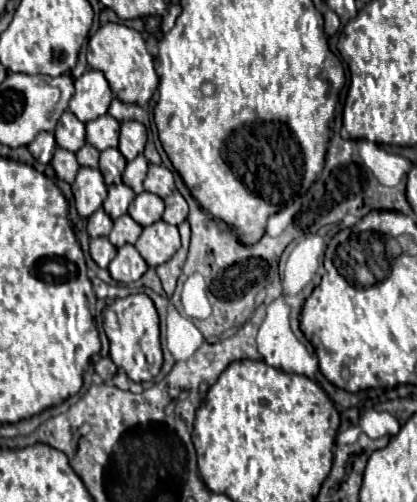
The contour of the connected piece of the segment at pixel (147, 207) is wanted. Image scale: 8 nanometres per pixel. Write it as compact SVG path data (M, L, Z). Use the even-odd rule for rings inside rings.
M142 192L134 198L134 202L128 208L128 214L140 224L140 226L150 226L154 222L158 222L164 214L164 202L160 196L150 194L150 192Z

